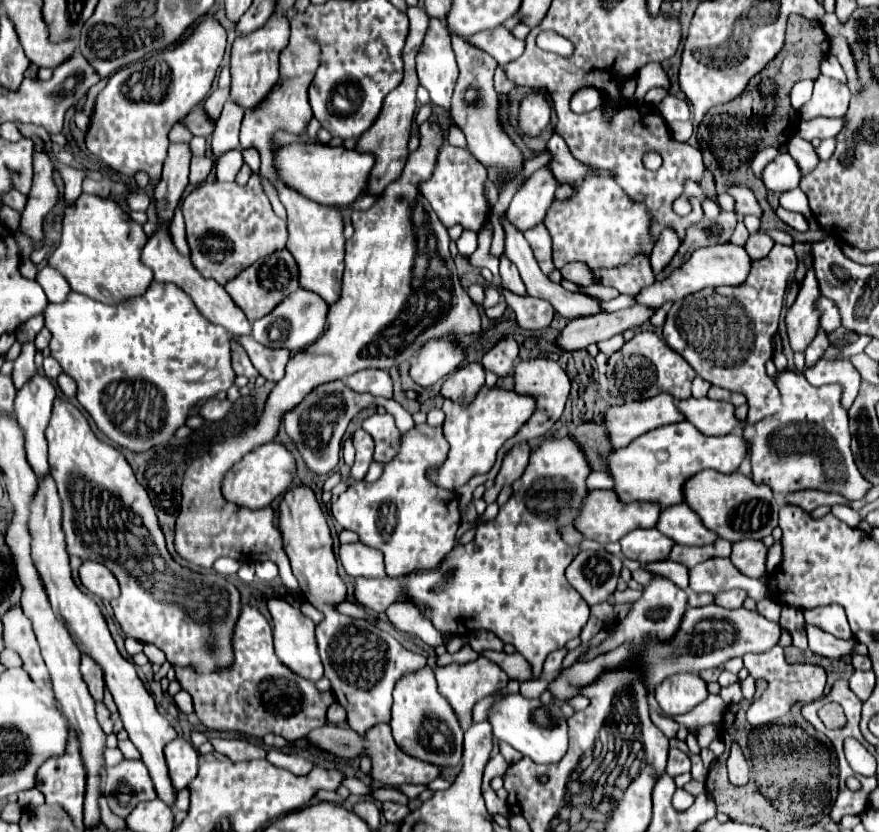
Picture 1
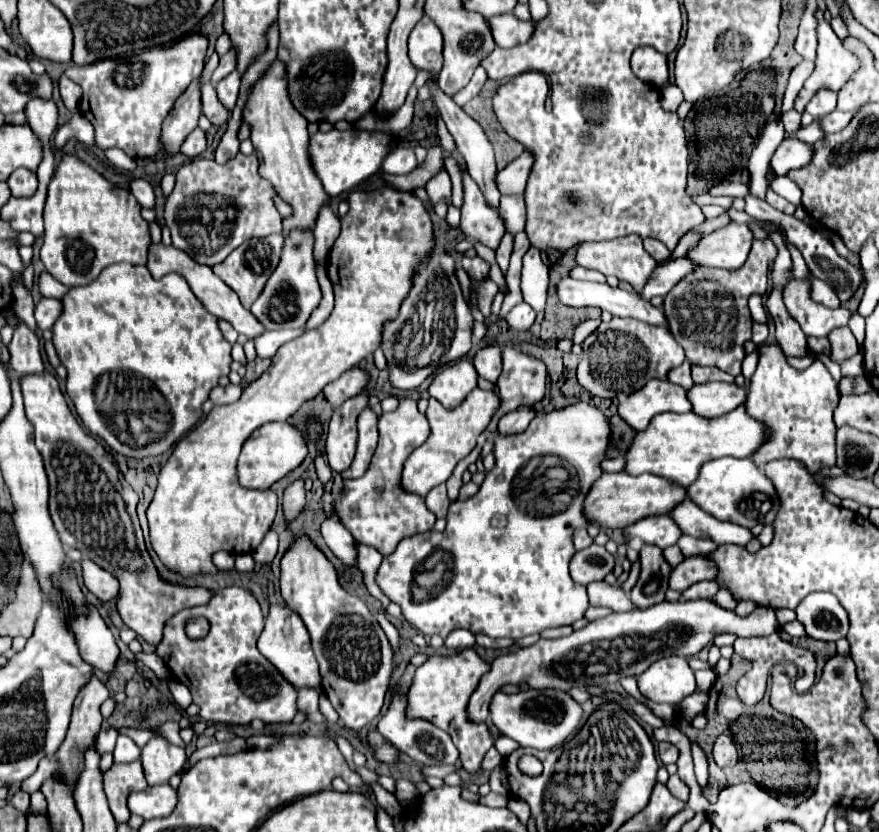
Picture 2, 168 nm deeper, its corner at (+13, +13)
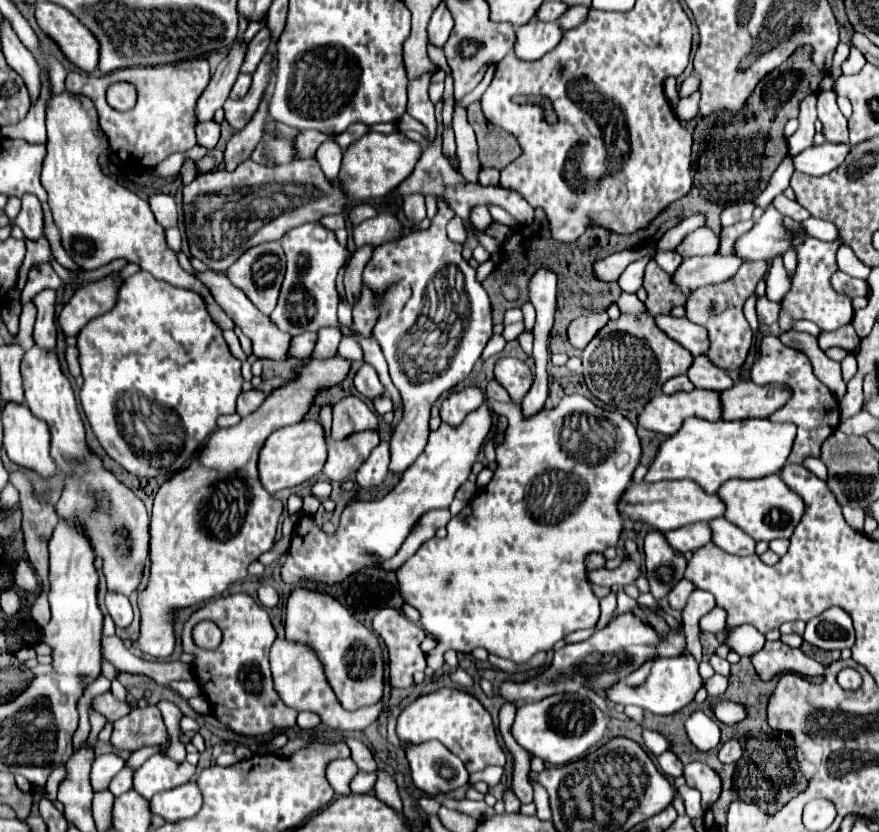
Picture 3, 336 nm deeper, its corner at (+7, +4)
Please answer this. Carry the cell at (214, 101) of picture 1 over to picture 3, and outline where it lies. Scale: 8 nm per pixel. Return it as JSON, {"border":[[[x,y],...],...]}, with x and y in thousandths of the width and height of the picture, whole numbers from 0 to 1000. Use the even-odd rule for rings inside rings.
{"border":[[[299,32],[299,35],[286,47],[286,52],[283,52],[283,56],[281,56],[281,69],[279,69],[279,76],[276,76],[276,81],[274,81],[274,88],[288,88],[288,85],[290,85],[290,81],[292,81],[295,73],[297,73],[297,69],[304,64],[308,49],[311,49],[308,37],[306,37],[304,32]]]}

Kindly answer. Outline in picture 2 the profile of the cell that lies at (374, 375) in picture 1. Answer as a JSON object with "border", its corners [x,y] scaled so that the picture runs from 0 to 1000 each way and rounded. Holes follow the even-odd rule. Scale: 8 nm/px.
{"border":[[[404,440],[399,442],[397,447],[388,450],[383,457],[374,459],[370,466],[367,466],[367,474],[370,478],[377,483],[379,490],[386,490],[395,478],[402,478],[406,474],[411,474],[420,462],[420,450],[418,445]]]}

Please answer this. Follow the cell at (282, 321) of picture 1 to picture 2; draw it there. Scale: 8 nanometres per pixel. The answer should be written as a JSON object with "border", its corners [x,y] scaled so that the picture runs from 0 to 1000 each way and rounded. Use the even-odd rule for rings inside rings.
{"border":[[[333,276],[324,286],[324,298],[320,305],[320,315],[304,337],[297,356],[288,363],[286,375],[297,385],[301,397],[320,397],[320,394],[345,394],[352,385],[354,375],[365,363],[365,349],[358,332],[356,315],[356,279],[354,276]]]}

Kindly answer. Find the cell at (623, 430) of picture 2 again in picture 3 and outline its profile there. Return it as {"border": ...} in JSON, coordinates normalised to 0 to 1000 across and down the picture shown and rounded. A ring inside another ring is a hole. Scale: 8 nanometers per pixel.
{"border":[[[727,513],[727,525],[729,525],[729,532],[732,532],[732,549],[729,549],[729,559],[738,561],[750,542],[750,535],[761,528],[757,523],[750,523],[750,520],[743,520],[743,518],[736,518],[732,513]]]}

